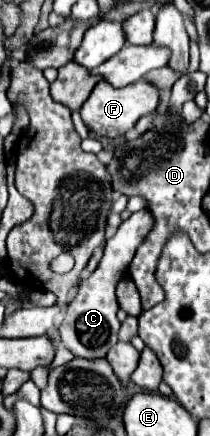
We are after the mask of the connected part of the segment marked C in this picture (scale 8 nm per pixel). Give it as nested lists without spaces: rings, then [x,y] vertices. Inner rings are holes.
[[[148,210],[134,212],[128,220],[124,220],[118,226],[118,232],[106,242],[104,256],[98,264],[98,268],[80,282],[76,298],[68,304],[66,318],[60,324],[60,336],[68,350],[72,350],[74,356],[80,358],[104,358],[106,352],[118,342],[118,330],[120,322],[116,318],[118,302],[116,302],[116,286],[126,276],[128,264],[132,262],[132,256],[136,248],[140,246],[140,240],[148,236],[148,228],[152,228],[152,216]]]

